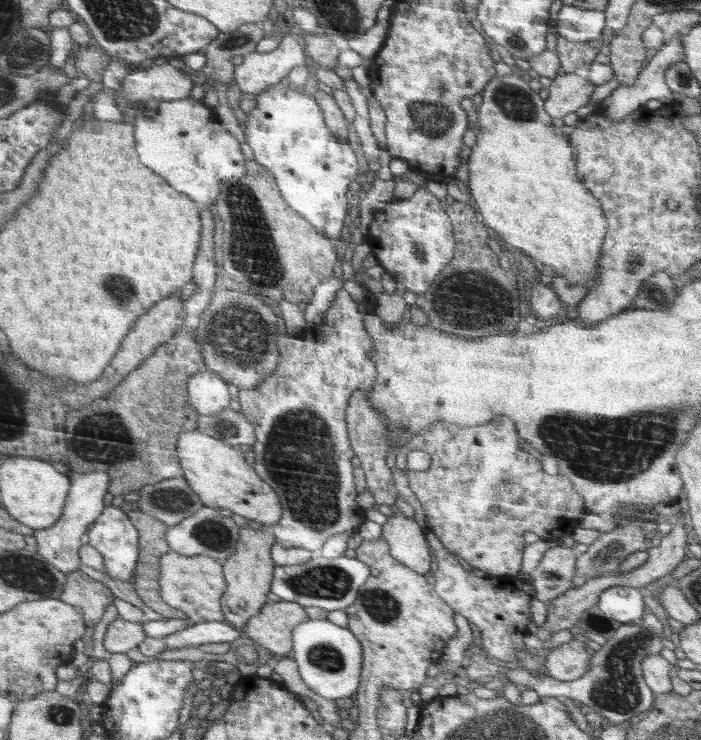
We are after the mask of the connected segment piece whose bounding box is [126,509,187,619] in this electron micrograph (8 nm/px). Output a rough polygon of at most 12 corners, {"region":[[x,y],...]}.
{"region":[[126,510],[140,532],[131,580],[138,596],[167,619],[187,618],[161,597],[160,558],[170,552],[169,527]]}

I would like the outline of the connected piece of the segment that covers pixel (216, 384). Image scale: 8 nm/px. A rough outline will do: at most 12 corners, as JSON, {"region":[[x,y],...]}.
{"region":[[204,368],[188,380],[199,415],[229,407],[227,382]]}

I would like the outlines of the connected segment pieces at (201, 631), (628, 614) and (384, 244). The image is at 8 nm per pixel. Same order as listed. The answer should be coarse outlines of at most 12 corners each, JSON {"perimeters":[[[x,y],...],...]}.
{"perimeters":[[[204,621],[162,640],[168,648],[232,642],[240,630]],[[613,586],[600,593],[599,609],[620,623],[643,618],[637,587]],[[424,186],[374,212],[378,265],[416,295],[457,246],[449,214]]]}

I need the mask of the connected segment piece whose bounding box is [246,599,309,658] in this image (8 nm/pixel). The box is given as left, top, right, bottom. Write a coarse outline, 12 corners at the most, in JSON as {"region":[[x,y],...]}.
{"region":[[281,599],[251,617],[246,634],[283,658],[303,606]]}

